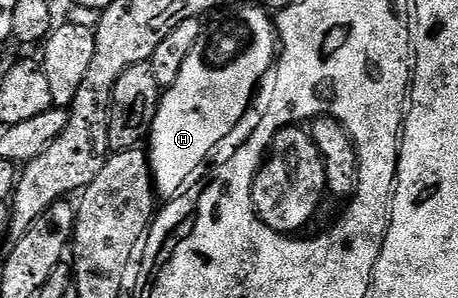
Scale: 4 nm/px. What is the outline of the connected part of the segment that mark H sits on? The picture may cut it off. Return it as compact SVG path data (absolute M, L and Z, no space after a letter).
M258 36L258 40L250 40L246 56L242 56L242 60L234 64L234 68L226 68L226 72L210 72L205 51L196 50L188 54L184 67L180 69L180 78L176 78L173 86L163 91L162 100L158 103L158 113L148 137L150 173L154 175L154 191L159 197L173 198L191 183L190 178L198 168L201 169L205 165L210 148L217 144L226 132L229 132L230 126L241 115L254 80L262 75L267 61L274 58L275 56L270 52L270 40L266 40L266 36Z

